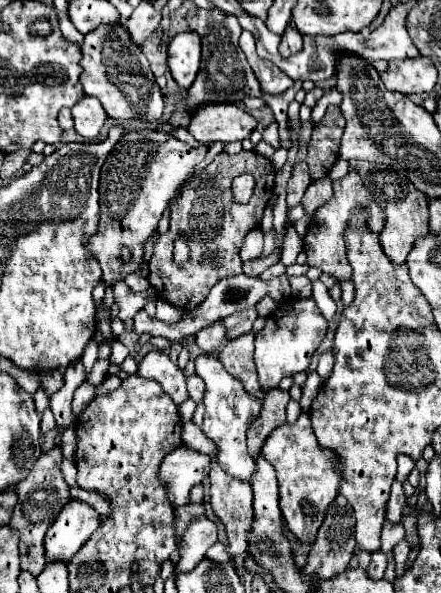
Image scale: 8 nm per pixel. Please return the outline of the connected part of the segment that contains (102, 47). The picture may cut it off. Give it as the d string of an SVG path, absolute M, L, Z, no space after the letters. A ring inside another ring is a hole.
M124 25L120 27L106 27L92 31L86 35L82 43L82 67L84 73L80 77L82 89L86 95L96 97L108 117L124 121L124 119L142 119L146 123L156 123L162 117L164 101L158 83L150 71L150 63L144 57L140 47L130 43Z

